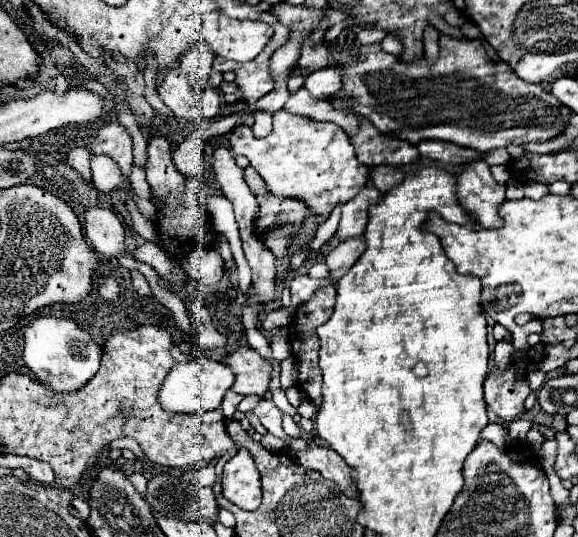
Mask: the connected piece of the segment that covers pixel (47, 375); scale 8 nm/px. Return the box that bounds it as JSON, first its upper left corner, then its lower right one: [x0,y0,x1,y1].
[23,315,101,391]

